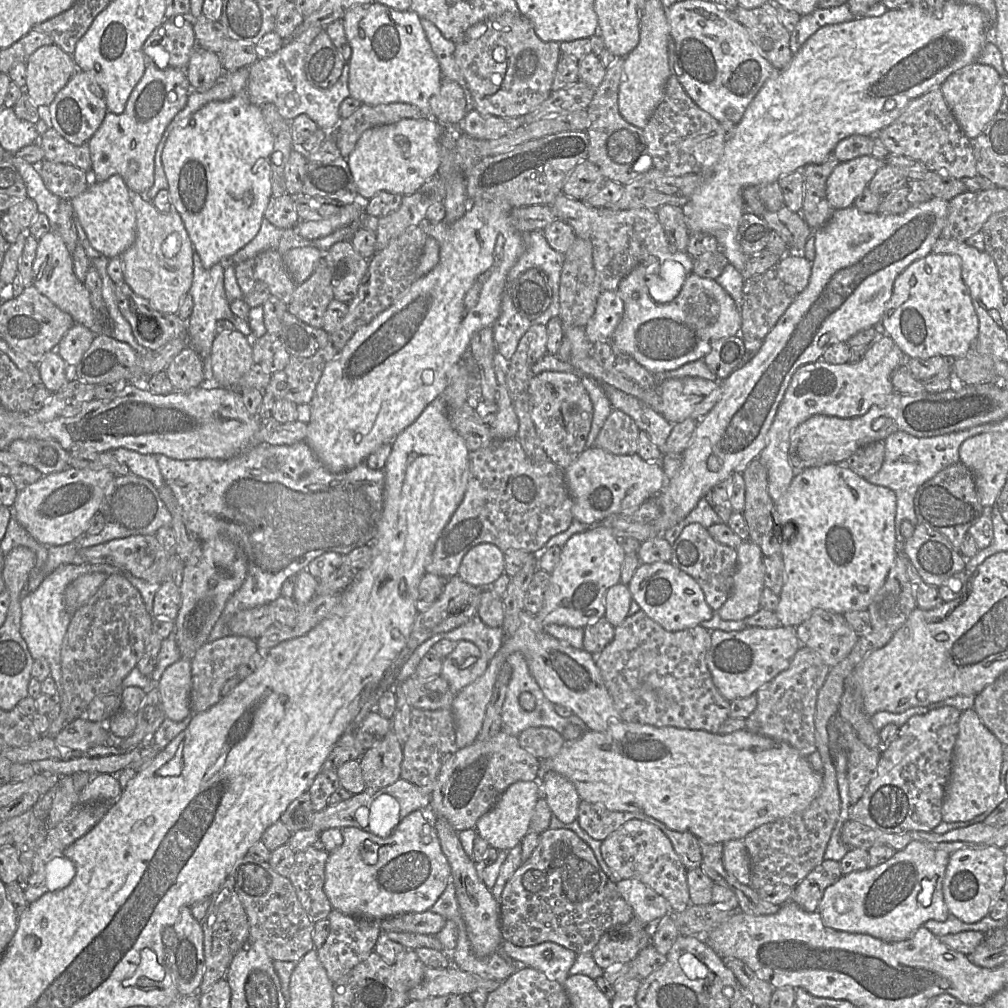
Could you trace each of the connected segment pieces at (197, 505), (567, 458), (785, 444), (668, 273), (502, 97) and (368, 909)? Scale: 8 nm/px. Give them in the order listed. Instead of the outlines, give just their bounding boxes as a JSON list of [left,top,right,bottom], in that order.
[[157,442,384,641],[529,371,593,467],[759,335,906,502],[551,194,694,303],[454,12,561,117],[324,809,452,920]]

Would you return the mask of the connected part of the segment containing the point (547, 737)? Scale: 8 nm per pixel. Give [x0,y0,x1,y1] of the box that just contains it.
[517,727,565,760]

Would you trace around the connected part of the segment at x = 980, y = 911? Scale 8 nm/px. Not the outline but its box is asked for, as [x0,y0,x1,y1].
[943,846,1007,923]

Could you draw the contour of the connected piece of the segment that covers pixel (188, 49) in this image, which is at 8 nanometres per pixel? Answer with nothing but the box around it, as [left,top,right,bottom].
[157,20,196,69]

